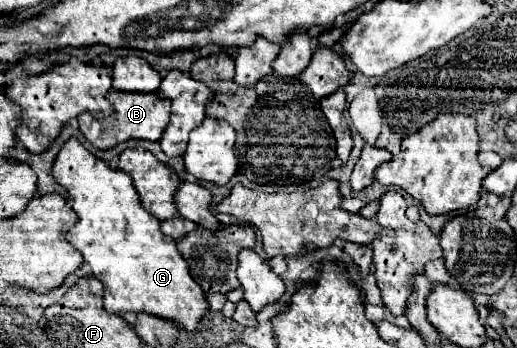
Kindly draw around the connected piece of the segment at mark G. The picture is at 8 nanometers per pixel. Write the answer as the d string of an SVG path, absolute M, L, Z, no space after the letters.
M71 136L59 150L53 162L53 176L69 192L73 200L73 210L79 216L77 224L67 232L67 242L79 248L85 262L93 268L93 276L103 284L105 310L113 314L143 310L161 318L175 320L185 330L195 330L203 314L209 310L205 294L201 286L191 278L183 256L175 246L175 240L167 238L159 228L159 220L143 210L133 180L125 172L115 170L107 162L95 158L87 148L83 148L83 144L75 136Z

